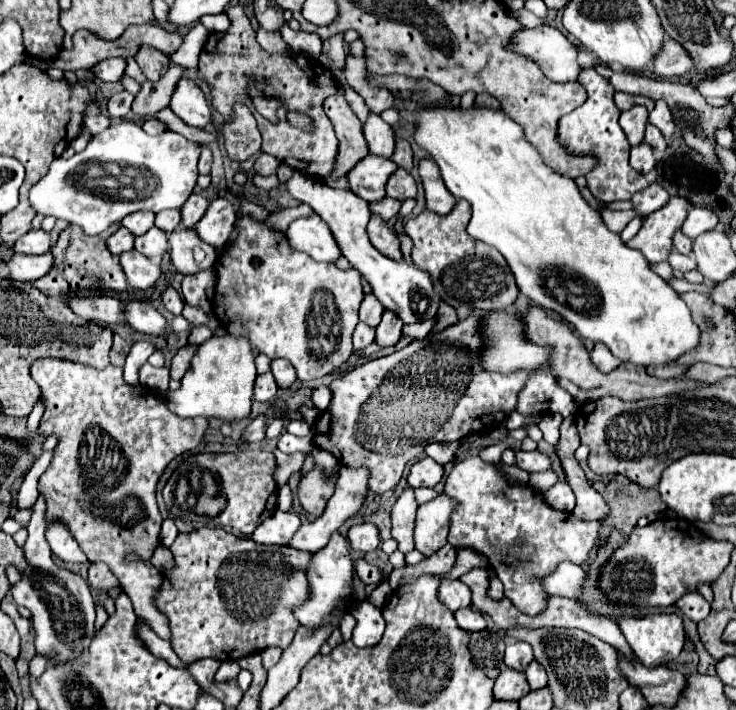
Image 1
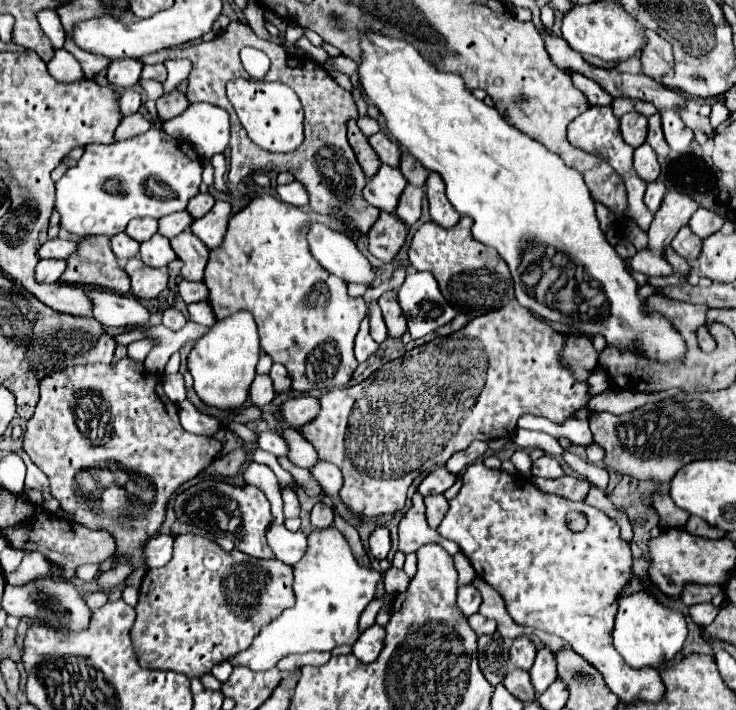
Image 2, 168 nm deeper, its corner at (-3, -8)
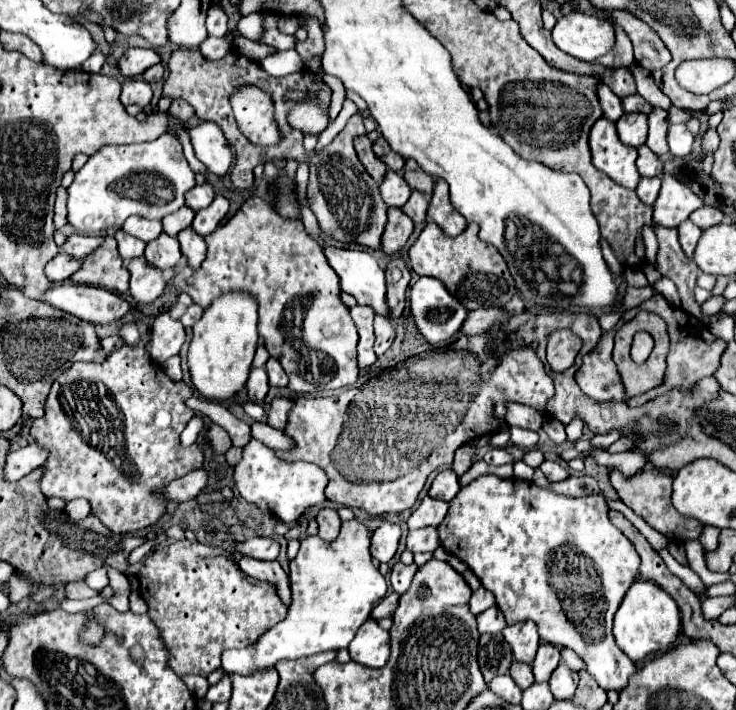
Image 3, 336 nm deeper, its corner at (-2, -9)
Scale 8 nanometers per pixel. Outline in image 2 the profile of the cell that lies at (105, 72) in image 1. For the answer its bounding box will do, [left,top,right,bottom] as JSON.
[107,58,143,88]

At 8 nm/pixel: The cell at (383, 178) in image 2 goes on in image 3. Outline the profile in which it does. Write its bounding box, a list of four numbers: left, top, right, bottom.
[380,169,412,207]

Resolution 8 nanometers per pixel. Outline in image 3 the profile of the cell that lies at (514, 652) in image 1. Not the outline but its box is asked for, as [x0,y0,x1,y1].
[502,621,540,663]

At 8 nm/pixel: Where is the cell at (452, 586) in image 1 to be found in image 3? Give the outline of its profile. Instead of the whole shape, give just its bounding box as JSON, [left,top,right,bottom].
[470,587,496,615]

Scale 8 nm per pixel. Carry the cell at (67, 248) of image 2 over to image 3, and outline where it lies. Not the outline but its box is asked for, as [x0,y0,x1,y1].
[62,235,104,259]

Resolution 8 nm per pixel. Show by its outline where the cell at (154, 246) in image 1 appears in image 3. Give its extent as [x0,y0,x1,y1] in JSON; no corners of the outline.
[144,233,182,269]

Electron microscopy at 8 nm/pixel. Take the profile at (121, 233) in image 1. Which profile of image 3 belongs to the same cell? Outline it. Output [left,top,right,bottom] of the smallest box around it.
[114,229,146,261]

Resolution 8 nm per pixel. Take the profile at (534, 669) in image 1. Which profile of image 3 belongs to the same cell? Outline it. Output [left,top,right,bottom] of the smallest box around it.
[532,643,560,681]

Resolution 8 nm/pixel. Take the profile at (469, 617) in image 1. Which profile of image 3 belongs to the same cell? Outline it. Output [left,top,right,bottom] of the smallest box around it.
[476,607,506,633]

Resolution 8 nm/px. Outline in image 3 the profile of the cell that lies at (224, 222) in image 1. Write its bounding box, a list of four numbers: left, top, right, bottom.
[192,195,230,237]

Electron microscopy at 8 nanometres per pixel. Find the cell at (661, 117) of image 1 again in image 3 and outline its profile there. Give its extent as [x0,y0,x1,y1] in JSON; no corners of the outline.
[668,125,694,157]

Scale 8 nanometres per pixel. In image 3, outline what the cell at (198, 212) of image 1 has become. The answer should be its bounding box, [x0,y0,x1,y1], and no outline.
[186,183,214,211]

